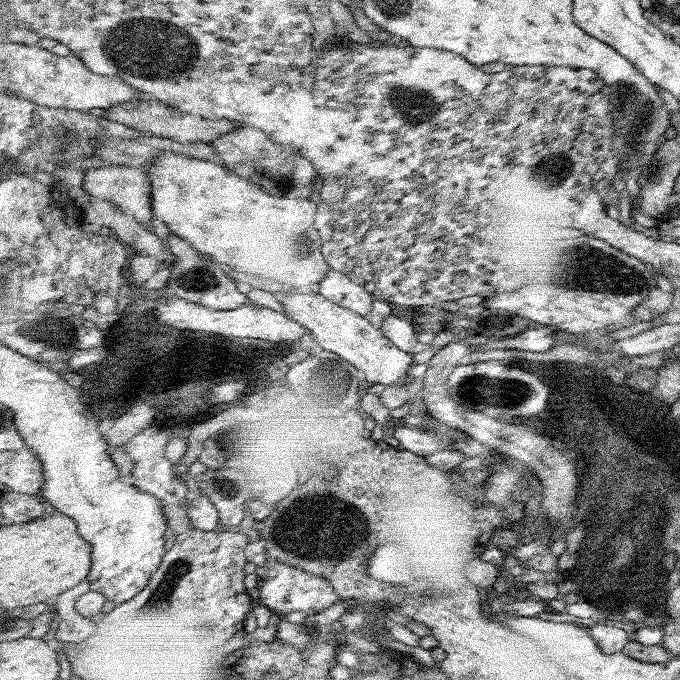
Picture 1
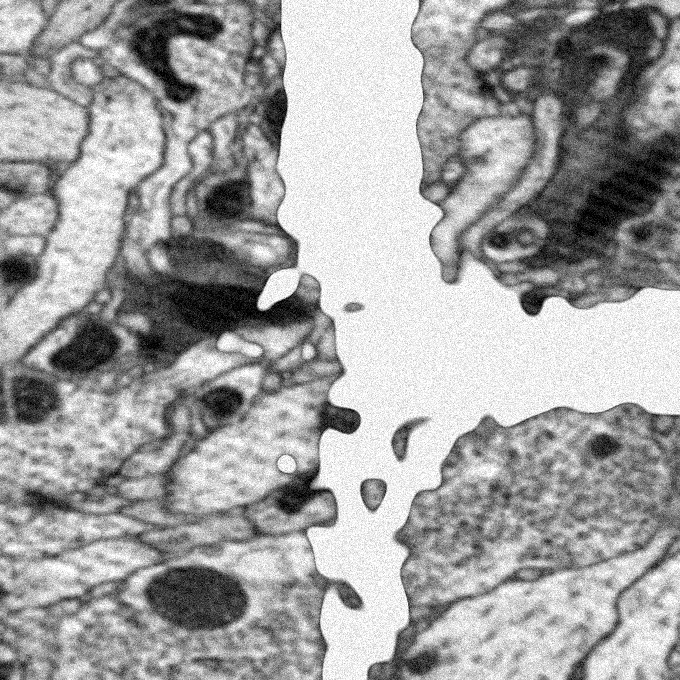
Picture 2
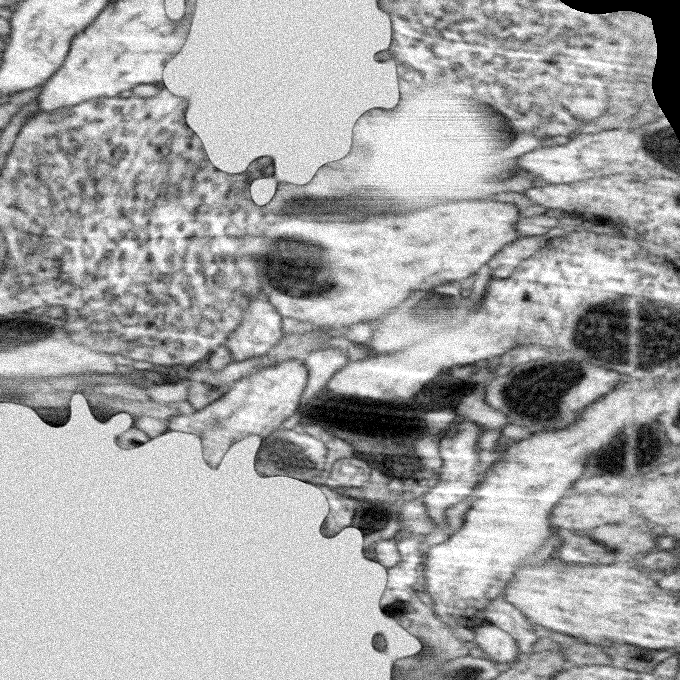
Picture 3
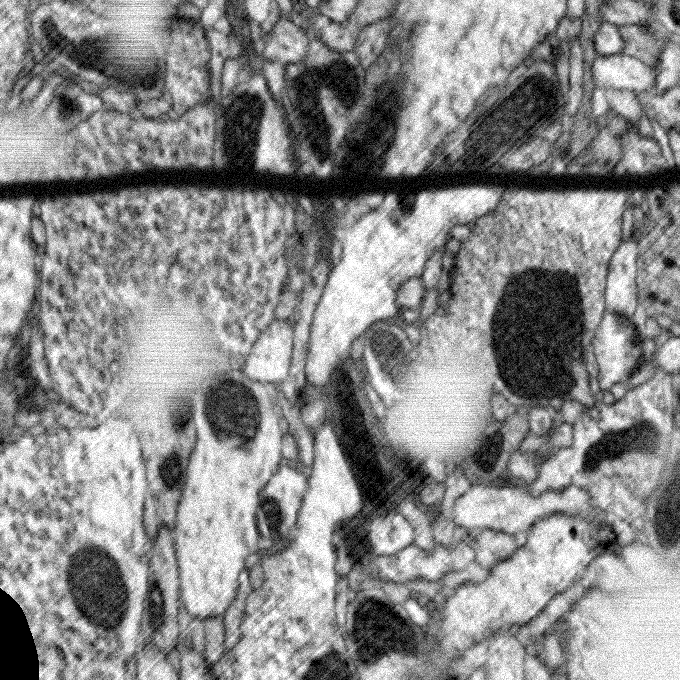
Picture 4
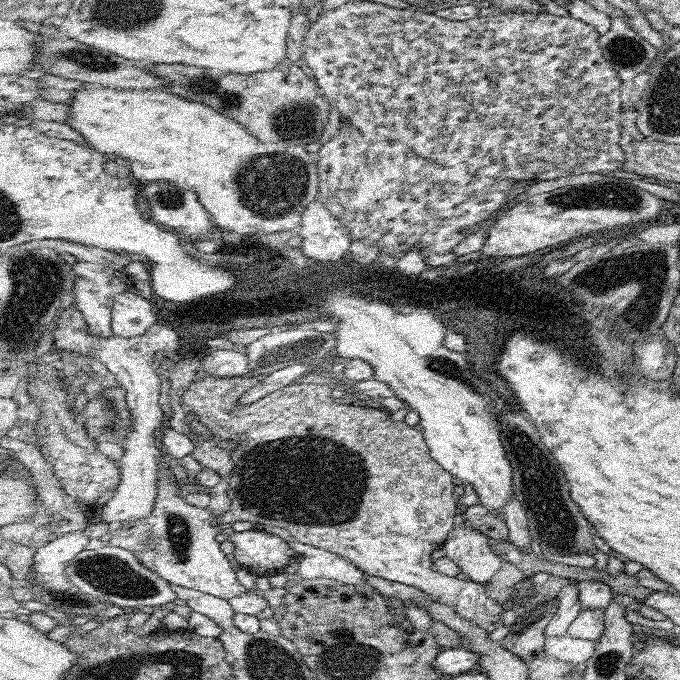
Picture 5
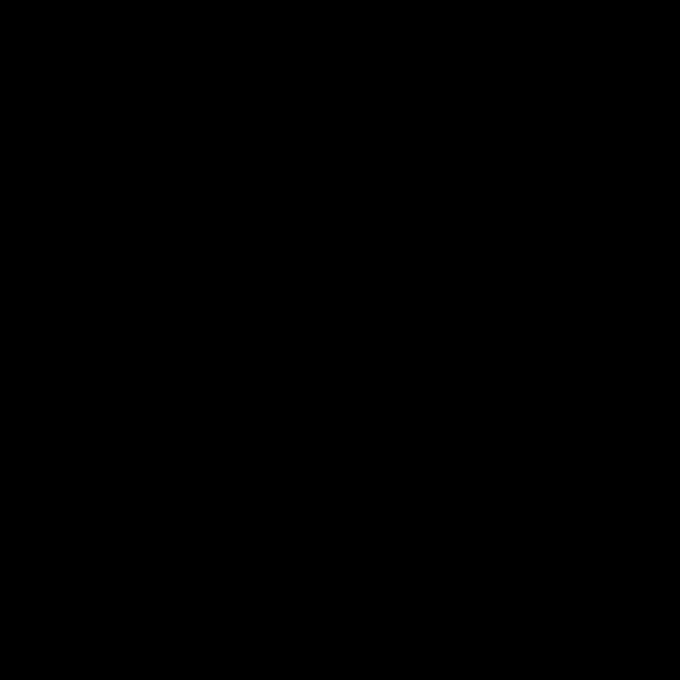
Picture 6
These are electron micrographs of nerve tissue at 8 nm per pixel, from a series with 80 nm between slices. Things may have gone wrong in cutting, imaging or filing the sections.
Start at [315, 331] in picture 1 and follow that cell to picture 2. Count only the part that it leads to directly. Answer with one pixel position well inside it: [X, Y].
[496, 149]

